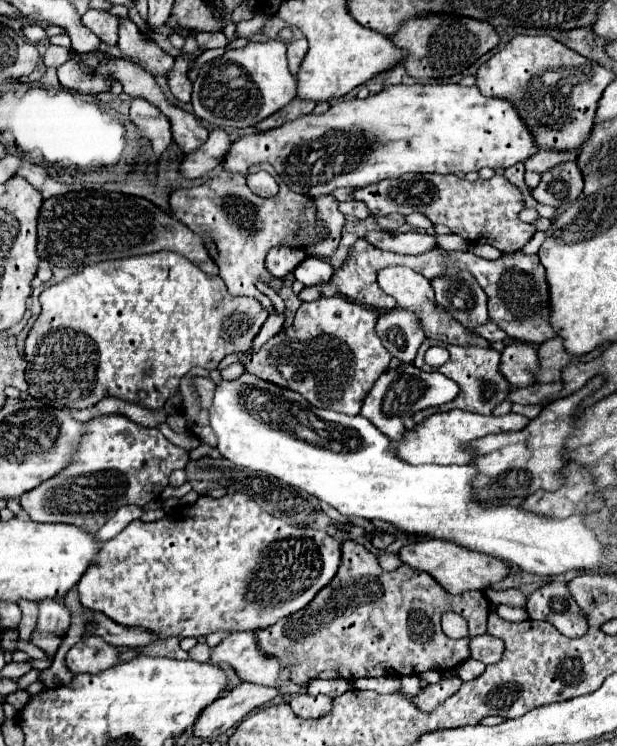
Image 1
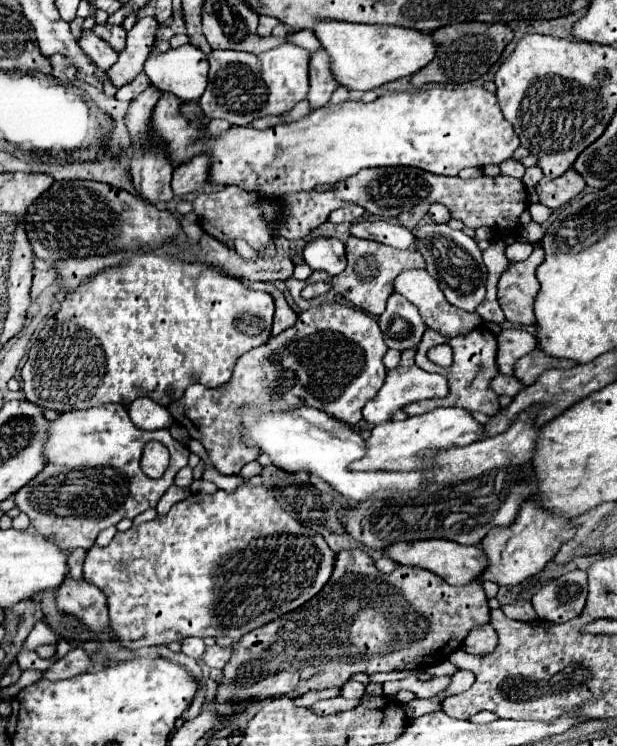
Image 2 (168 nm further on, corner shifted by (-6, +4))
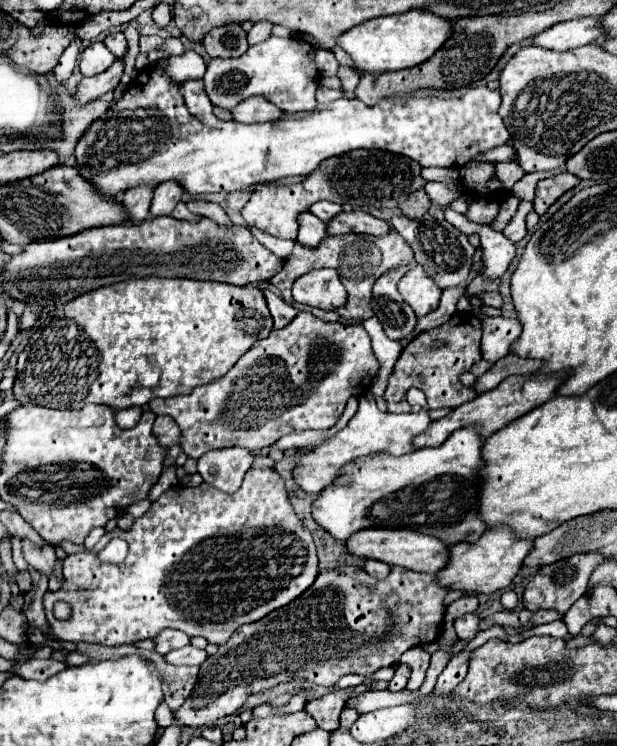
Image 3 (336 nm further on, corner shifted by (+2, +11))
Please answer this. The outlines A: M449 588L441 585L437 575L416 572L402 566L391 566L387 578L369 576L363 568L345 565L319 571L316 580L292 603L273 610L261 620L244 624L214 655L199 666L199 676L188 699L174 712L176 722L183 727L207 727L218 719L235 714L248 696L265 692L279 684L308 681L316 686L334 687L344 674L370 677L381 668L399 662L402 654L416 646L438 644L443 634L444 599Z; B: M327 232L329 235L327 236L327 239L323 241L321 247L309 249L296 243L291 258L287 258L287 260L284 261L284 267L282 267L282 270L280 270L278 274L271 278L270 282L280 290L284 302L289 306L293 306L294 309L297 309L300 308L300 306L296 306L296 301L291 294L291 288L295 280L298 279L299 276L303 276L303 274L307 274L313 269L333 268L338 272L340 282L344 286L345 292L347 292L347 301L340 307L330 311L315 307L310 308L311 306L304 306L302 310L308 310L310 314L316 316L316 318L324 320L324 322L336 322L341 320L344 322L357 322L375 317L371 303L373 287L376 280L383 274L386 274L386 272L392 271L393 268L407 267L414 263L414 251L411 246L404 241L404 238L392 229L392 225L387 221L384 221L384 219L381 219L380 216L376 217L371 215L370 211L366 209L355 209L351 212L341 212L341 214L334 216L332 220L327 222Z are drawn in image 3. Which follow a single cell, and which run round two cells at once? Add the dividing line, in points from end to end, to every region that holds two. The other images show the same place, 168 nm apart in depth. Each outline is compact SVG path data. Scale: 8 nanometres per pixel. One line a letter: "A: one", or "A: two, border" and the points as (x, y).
A: one
B: two, border (394, 230), (382, 236), (354, 232), (329, 235)

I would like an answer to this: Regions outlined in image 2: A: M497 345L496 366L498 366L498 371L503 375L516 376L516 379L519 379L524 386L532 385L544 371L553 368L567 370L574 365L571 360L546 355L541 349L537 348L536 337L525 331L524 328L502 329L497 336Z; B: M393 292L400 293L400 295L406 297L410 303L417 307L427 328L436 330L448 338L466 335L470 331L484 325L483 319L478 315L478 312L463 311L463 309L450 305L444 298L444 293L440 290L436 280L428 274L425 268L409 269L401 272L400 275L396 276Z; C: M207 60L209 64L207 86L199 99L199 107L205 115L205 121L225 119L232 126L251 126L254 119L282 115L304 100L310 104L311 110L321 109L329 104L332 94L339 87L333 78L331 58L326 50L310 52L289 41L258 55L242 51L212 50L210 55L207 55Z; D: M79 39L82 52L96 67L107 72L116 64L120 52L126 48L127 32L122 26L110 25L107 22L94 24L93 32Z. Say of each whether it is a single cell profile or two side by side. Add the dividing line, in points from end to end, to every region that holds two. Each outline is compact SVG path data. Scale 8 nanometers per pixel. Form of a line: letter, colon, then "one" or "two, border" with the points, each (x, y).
A: two, border (536, 348), (524, 354), (514, 364), (513, 374)
B: one
C: two, border (311, 52), (308, 58), (307, 99)
D: two, border (93, 31), (106, 42), (119, 53)

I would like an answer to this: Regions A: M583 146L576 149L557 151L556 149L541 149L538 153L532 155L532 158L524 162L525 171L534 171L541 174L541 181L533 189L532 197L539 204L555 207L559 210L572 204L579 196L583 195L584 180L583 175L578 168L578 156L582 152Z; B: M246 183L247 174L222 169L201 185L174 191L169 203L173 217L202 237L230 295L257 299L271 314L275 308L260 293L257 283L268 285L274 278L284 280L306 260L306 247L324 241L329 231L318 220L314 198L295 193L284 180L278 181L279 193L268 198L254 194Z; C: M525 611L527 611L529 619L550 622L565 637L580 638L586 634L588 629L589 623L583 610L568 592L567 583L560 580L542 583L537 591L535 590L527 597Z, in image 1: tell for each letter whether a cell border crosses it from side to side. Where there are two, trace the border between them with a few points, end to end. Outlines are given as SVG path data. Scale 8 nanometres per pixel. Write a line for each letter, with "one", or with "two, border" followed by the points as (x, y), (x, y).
A: two, border (575, 161), (560, 162), (541, 174)
B: two, border (304, 250), (300, 247), (274, 246), (264, 259), (266, 269), (274, 277)
C: one

